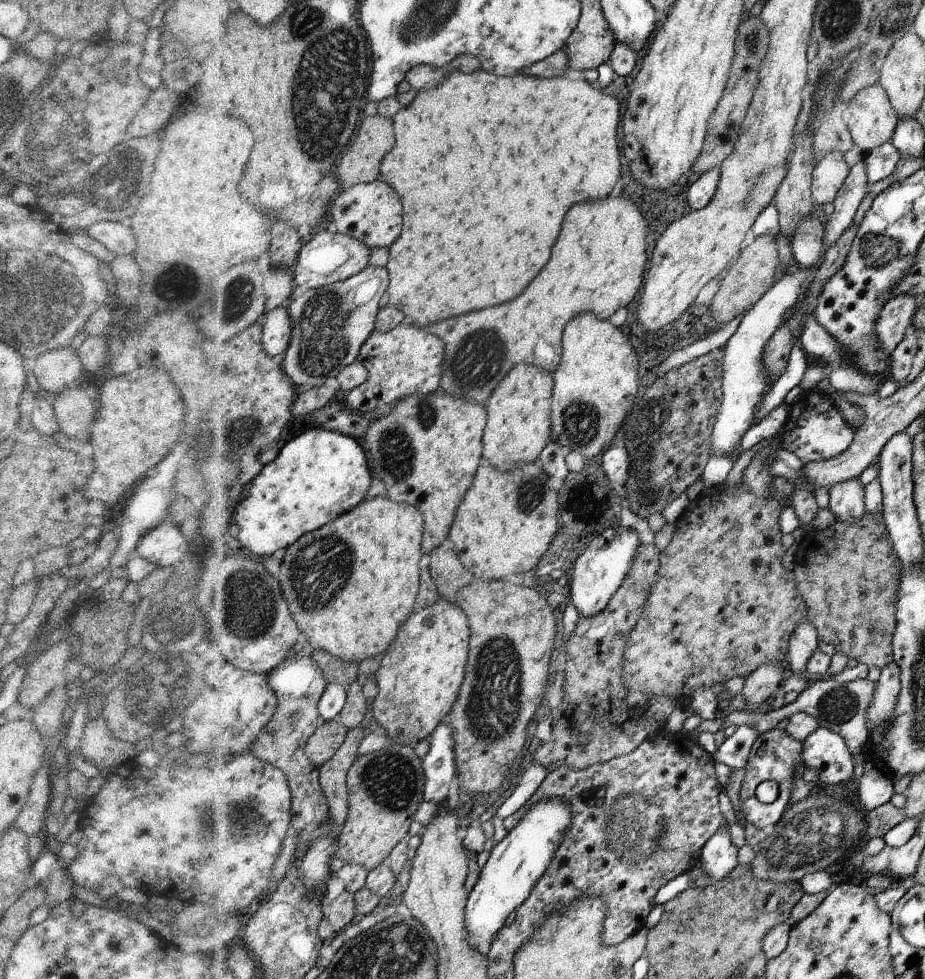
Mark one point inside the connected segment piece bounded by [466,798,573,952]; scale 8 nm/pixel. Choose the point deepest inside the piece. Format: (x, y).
(516, 863)

